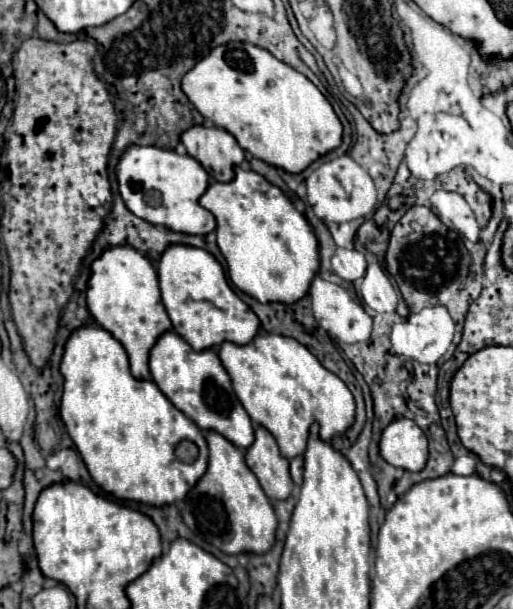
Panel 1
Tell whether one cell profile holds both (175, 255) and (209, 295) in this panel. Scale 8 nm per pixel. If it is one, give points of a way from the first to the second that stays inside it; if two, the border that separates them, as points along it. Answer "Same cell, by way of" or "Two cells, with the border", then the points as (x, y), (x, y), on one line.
Same cell, by way of (206, 269)

